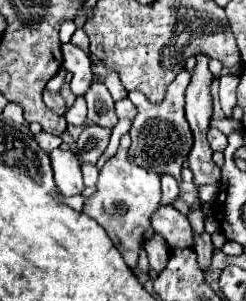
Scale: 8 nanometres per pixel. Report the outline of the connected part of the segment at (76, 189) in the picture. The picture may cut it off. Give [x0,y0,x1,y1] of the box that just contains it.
[52,150,84,196]

